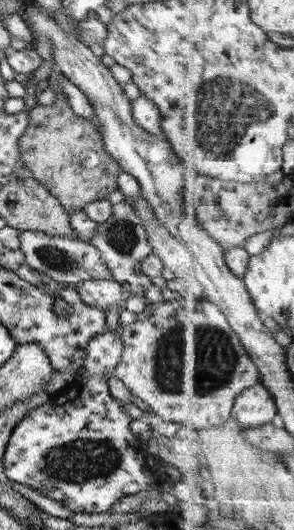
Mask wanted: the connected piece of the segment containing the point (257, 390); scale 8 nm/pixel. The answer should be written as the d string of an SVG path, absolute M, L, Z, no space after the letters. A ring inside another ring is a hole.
M262 382L247 388L236 400L232 418L242 427L263 426L278 415L276 398Z

